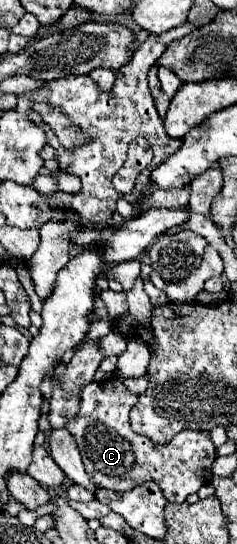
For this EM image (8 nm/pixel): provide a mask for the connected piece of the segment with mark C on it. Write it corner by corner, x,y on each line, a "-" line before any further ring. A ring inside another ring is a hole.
107,378
91,382
81,392
81,410
67,422
67,430
77,442
85,472
99,488
127,492
145,482
155,481
170,503
181,504
189,494
195,494
211,480
217,446
213,444
209,430
183,430
165,446
135,434
129,428
129,410
135,406
137,398
139,396
129,392
121,380

